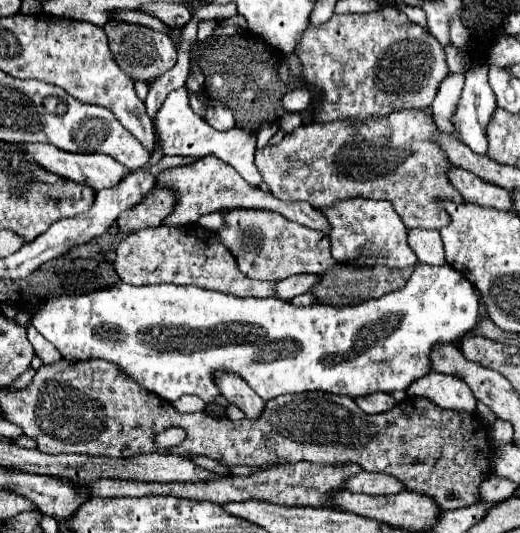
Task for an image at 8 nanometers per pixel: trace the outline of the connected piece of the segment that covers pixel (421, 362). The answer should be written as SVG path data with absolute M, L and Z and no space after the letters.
M419 264L417 270L411 274L407 286L403 290L391 292L387 296L367 300L357 306L327 306L327 304L313 304L313 306L293 306L291 302L279 300L279 298L235 298L229 294L213 292L213 290L203 290L197 286L175 286L175 284L153 284L153 286L131 286L131 284L113 284L111 288L101 288L95 292L85 292L85 294L75 294L75 296L59 296L45 301L39 308L38 319L36 319L36 329L49 340L67 360L89 360L89 358L101 358L119 364L127 374L131 374L133 380L137 380L143 388L159 394L163 400L175 402L183 394L197 394L203 398L207 404L211 404L219 390L213 384L213 374L217 370L229 370L239 374L265 402L271 398L277 398L281 394L301 394L301 392L331 392L339 396L367 396L375 392L395 392L395 390L407 390L417 378L425 376L429 372L429 350L431 346L439 342L455 342L463 334L467 334L479 320L479 306L481 306L481 296L477 288L465 280L455 268L449 264L445 266L427 266Z

